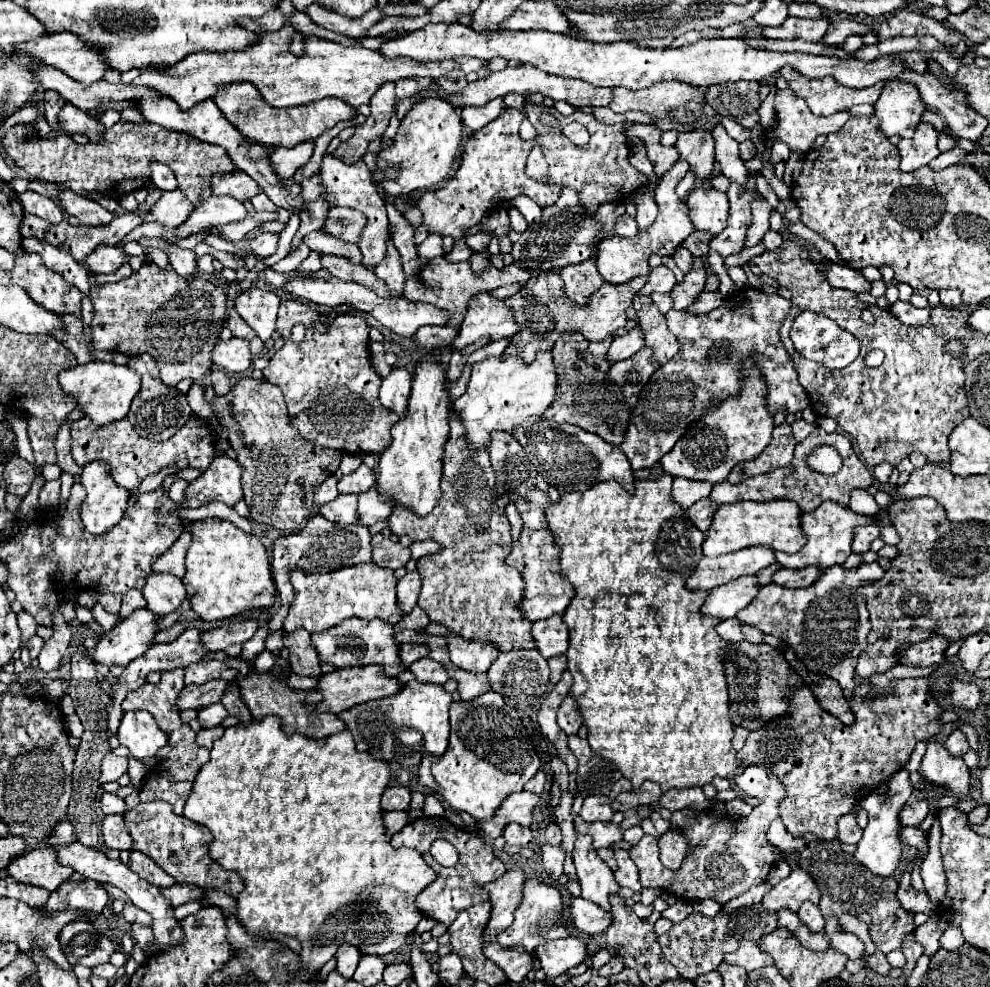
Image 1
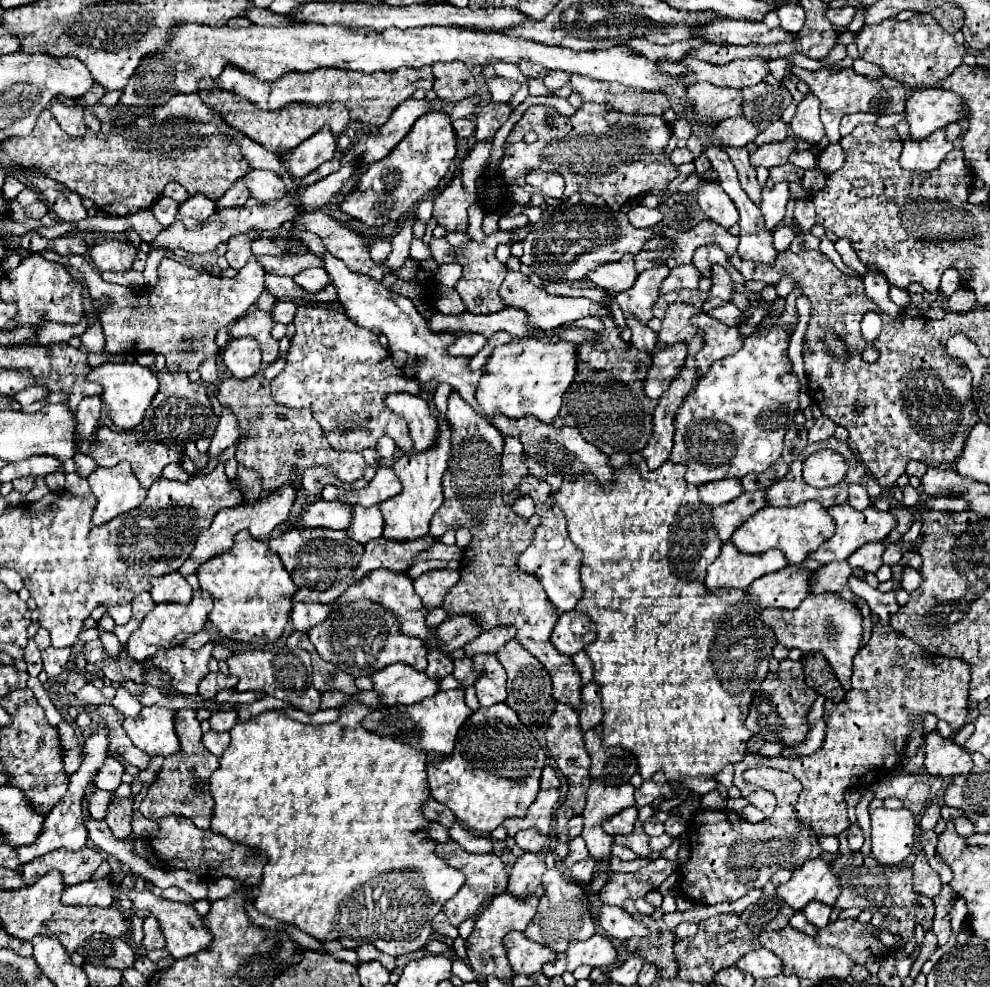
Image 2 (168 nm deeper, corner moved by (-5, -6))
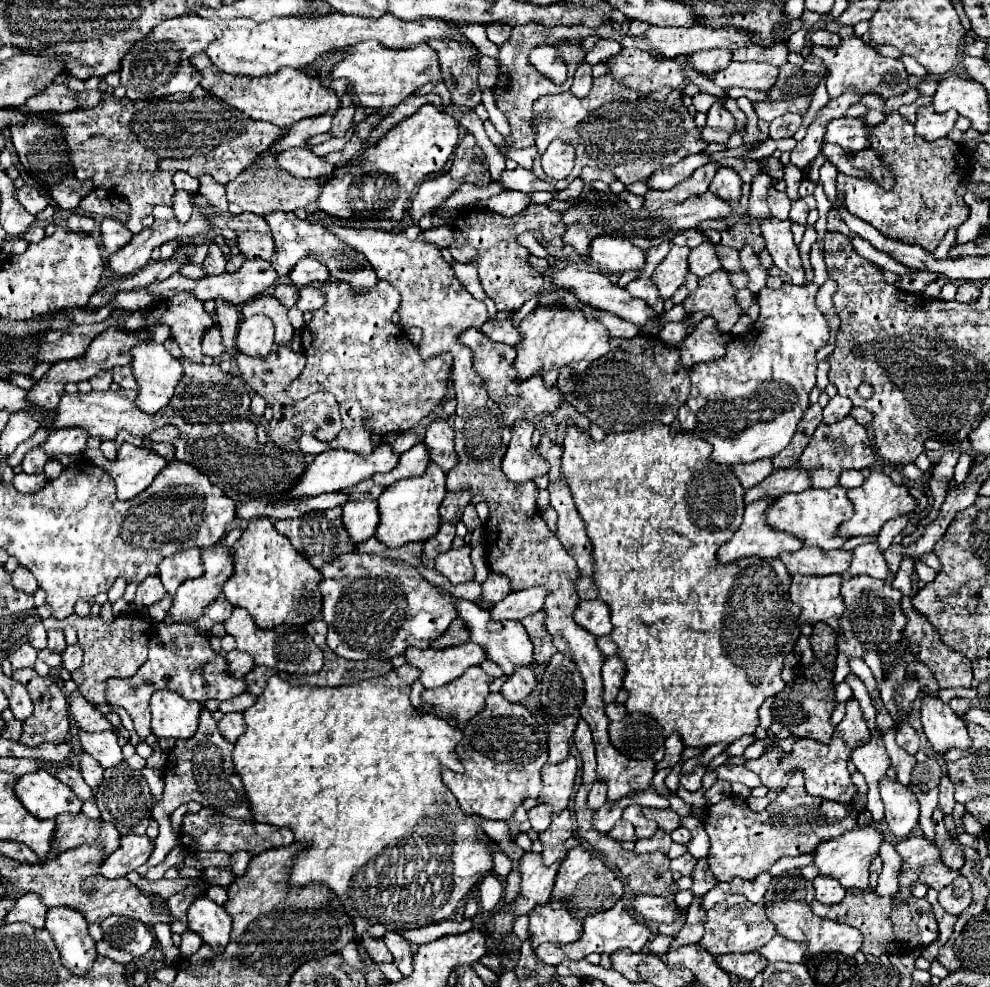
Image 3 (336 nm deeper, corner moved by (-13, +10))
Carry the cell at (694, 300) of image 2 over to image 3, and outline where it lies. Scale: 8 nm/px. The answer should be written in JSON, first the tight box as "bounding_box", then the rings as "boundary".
{"bounding_box":[684,270,744,332],"boundary":[[[724,270],[700,278],[696,292],[684,300],[684,308],[688,314],[708,312],[712,318],[716,318],[722,332],[730,332],[738,318],[744,314],[736,302],[736,290],[732,288],[730,278]]]}

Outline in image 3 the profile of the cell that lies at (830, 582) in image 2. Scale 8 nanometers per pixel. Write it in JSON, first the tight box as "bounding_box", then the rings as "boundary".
{"bounding_box":[836,576,906,684],"boundary":[[[856,576],[852,580],[844,580],[842,582],[842,598],[844,598],[844,614],[840,618],[840,630],[842,634],[838,636],[838,664],[836,664],[836,674],[838,674],[838,684],[844,682],[844,678],[848,674],[852,674],[850,670],[850,660],[852,658],[864,658],[866,652],[886,652],[890,650],[892,644],[900,642],[904,626],[906,626],[906,614],[902,610],[902,592],[892,588],[890,580],[876,580],[870,576]]]}

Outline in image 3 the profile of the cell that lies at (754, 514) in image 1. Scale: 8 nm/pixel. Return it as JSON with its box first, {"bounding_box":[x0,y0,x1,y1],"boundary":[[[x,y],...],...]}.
{"bounding_box":[766,486,854,550],"boundary":[[[832,486],[828,490],[810,488],[810,490],[804,490],[798,494],[784,494],[770,506],[766,520],[770,526],[774,526],[778,530],[802,538],[804,546],[818,546],[822,550],[842,548],[848,538],[838,536],[838,526],[844,520],[852,518],[852,512],[854,512],[854,506],[848,500],[846,492],[848,490],[842,486]]]}

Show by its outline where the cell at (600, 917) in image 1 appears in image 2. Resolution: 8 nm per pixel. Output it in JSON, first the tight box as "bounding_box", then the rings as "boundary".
{"bounding_box":[598,906,648,940],"boundary":[[[602,906],[598,924],[604,930],[608,938],[616,940],[628,940],[632,936],[646,936],[648,928],[642,922],[636,922],[628,912],[624,912],[618,906]]]}

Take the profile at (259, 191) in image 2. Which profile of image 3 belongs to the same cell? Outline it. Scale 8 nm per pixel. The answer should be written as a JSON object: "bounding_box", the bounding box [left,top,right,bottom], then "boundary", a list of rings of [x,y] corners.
{"bounding_box":[276,148,334,178],"boundary":[[[290,148],[282,152],[276,162],[280,168],[298,178],[322,178],[334,172],[334,164],[318,158],[310,148]]]}

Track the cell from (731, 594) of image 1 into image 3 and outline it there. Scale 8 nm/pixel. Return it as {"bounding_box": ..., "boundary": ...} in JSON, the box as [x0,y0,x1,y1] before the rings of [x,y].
{"bounding_box":[780,548,852,576],"boundary":[[[800,548],[796,552],[780,554],[780,560],[786,564],[790,576],[826,576],[842,574],[848,570],[852,560],[852,550],[820,550],[820,548]]]}

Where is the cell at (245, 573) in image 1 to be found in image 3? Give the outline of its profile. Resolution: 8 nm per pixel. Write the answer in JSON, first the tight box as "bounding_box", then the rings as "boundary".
{"bounding_box":[224,518,322,628],"boundary":[[[256,518],[248,524],[242,538],[234,544],[234,574],[224,584],[224,594],[232,606],[246,608],[260,628],[274,628],[278,624],[304,626],[322,616],[322,592],[318,588],[320,582],[320,572],[292,548],[290,540],[278,534],[268,518]]]}

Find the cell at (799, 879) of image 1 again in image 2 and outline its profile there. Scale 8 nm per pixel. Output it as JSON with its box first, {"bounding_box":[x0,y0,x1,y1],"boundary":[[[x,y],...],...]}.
{"bounding_box":[776,858,840,910],"boundary":[[[816,858],[806,860],[798,870],[794,870],[790,882],[776,888],[776,896],[794,910],[802,910],[812,900],[832,906],[840,894],[838,886],[836,876],[832,876],[828,868],[828,860]]]}

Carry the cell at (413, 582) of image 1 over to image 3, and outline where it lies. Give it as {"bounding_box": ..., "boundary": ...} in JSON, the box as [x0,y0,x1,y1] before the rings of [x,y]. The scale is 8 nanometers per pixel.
{"bounding_box":[436,546,474,584],"boundary":[[[470,546],[452,548],[436,558],[436,570],[444,574],[452,584],[474,580],[474,566],[470,560]]]}

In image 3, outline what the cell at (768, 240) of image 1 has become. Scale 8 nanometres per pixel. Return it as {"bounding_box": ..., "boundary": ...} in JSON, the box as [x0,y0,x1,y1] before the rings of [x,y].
{"bounding_box":[790,198,810,224],"boundary":[[[800,198],[796,202],[792,202],[792,212],[790,212],[790,220],[796,222],[796,224],[806,224],[806,218],[808,218],[808,212],[810,208],[806,206],[806,202]]]}

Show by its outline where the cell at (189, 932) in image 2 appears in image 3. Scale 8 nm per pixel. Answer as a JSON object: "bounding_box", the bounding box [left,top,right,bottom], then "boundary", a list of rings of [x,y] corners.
{"bounding_box":[188,896,232,952],"boundary":[[[198,896],[188,910],[188,924],[190,930],[198,932],[204,944],[208,944],[214,952],[224,952],[230,940],[232,918],[222,906],[208,900],[208,896]]]}

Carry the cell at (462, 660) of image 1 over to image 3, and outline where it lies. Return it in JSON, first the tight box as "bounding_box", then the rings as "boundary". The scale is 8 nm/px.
{"bounding_box":[492,588,550,620],"boundary":[[[526,588],[518,592],[510,592],[504,600],[500,600],[492,610],[494,620],[522,620],[528,614],[536,614],[544,608],[544,600],[550,592],[546,588]]]}

